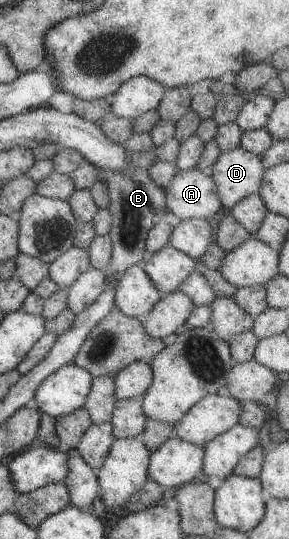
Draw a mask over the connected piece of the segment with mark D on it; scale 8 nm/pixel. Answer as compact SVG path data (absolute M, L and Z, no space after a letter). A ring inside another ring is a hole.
M238 146L221 151L211 165L211 180L224 210L230 209L244 196L258 192L264 166L260 157Z

